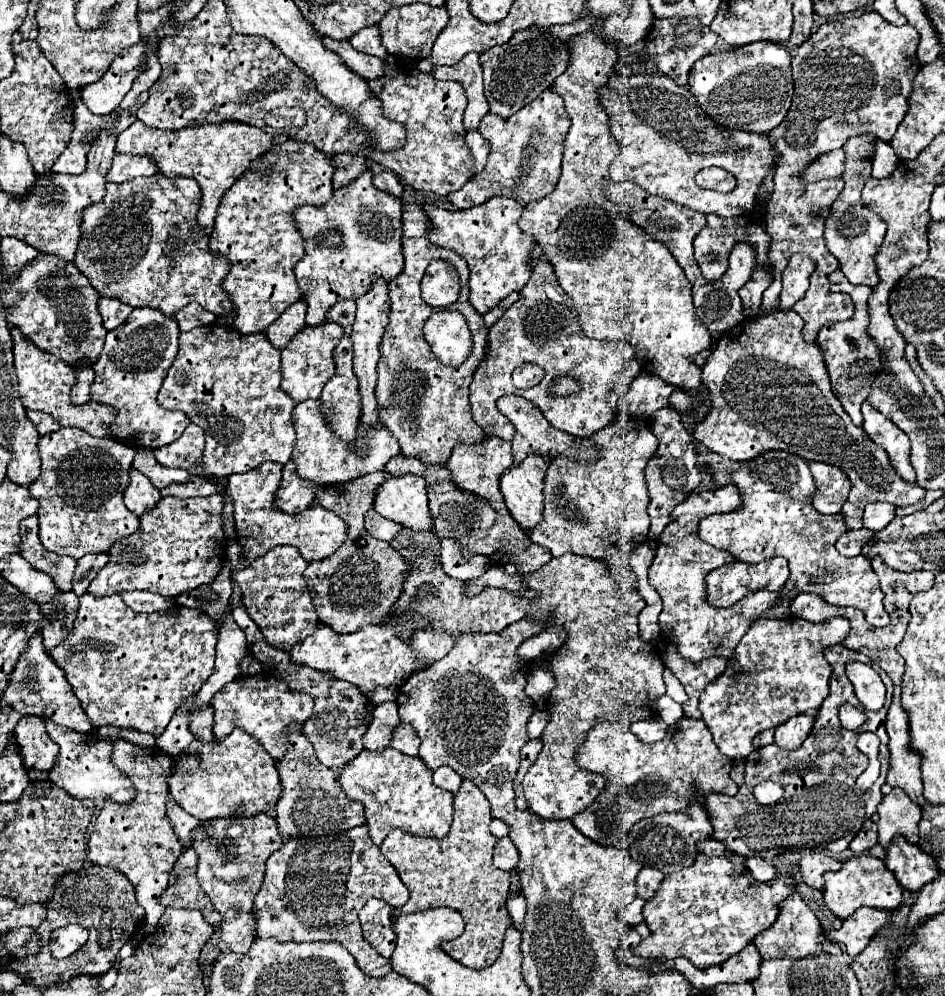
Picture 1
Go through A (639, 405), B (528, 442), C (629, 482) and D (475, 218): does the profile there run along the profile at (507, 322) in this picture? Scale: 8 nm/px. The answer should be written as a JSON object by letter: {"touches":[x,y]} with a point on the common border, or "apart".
{"A":{"touches":[627,389]},"B":{"touches":[539,410]},"C":{"touches":[605,425]},"D":{"touches":[531,274]}}

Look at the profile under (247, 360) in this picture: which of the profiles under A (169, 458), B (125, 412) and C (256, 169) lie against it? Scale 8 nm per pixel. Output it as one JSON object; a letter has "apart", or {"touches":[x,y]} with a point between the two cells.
{"A":{"touches":[204,440]},"B":{"touches":[163,381]},"C":{"touches":[247,333]}}

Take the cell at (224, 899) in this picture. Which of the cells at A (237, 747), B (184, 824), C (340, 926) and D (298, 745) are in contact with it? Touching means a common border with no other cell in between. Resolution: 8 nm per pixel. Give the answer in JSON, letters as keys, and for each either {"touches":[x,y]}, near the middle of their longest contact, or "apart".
{"A":{"touches":[236,816]},"B":{"touches":[192,834]},"C":{"touches":[259,889]},"D":{"touches":[277,826]}}

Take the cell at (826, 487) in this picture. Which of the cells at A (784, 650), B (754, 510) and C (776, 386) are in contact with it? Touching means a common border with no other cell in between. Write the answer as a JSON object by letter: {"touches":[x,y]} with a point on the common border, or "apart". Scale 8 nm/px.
{"A":"apart","B":{"touches":[815,491]},"C":{"touches":[843,472]}}

